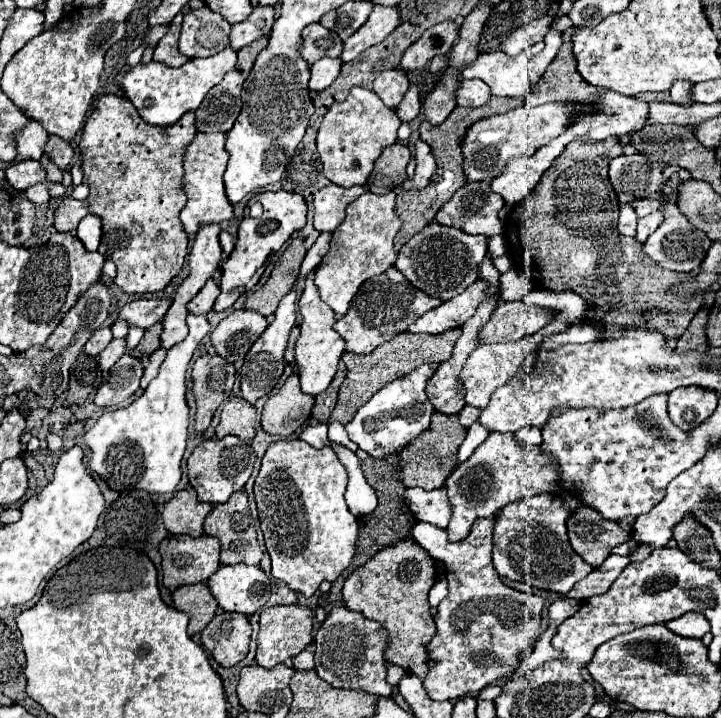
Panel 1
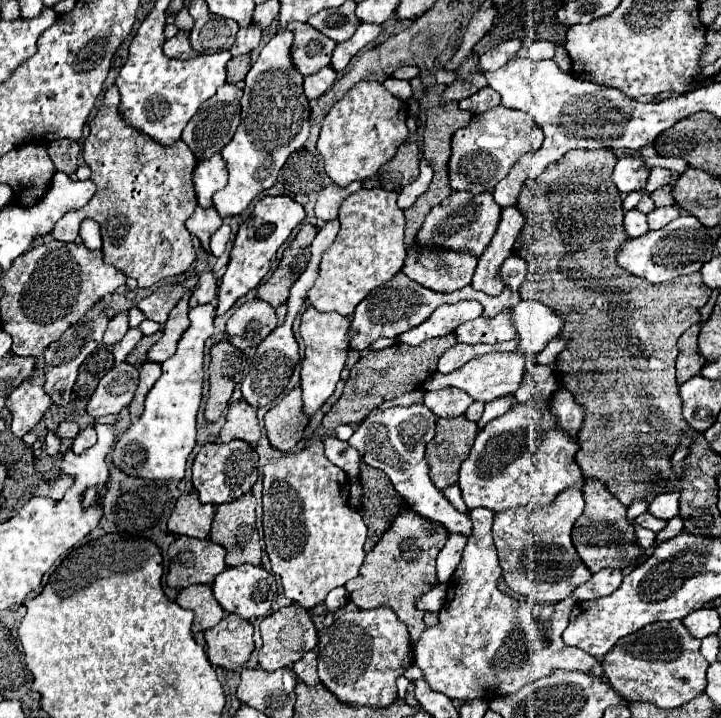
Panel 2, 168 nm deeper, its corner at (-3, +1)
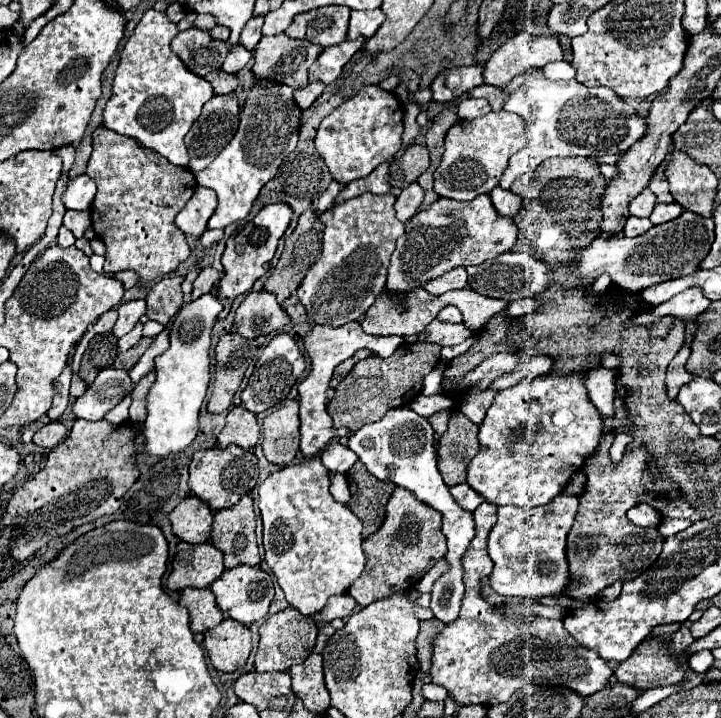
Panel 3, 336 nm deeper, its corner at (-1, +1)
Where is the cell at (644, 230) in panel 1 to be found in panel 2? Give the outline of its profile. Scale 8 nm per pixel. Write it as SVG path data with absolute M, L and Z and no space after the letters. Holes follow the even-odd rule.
M669 206L669 208L655 208L653 212L647 214L647 220L649 220L649 228L651 230L659 230L663 226L667 226L671 220L679 218L679 210L677 206Z

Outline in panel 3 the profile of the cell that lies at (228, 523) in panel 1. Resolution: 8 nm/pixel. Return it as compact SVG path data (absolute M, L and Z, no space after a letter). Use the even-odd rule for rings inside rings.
M245 496L235 506L215 512L211 528L211 544L225 556L225 568L239 564L257 566L261 562L255 540L253 498Z

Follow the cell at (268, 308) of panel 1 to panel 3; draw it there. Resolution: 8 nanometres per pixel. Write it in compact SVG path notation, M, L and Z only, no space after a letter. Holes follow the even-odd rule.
M307 210L307 212L303 212L299 216L299 222L297 222L297 228L293 230L293 234L289 234L285 238L285 250L283 250L283 254L281 254L281 258L279 258L273 274L263 284L263 290L275 294L275 298L277 298L279 304L283 304L299 288L299 284L305 278L307 270L319 258L319 252L321 252L321 232L323 232L321 220L317 218L315 212Z

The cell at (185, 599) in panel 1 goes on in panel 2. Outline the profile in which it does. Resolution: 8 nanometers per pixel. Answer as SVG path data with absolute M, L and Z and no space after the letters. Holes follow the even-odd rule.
M195 584L179 592L177 604L181 608L189 608L195 612L193 632L203 632L213 628L223 618L223 608L213 598L213 590L207 584Z

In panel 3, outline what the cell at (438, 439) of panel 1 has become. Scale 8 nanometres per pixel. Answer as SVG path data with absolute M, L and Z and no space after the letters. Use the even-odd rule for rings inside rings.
M459 410L451 414L449 428L437 444L437 466L449 488L465 482L465 468L479 450L477 432L479 426L465 414Z

